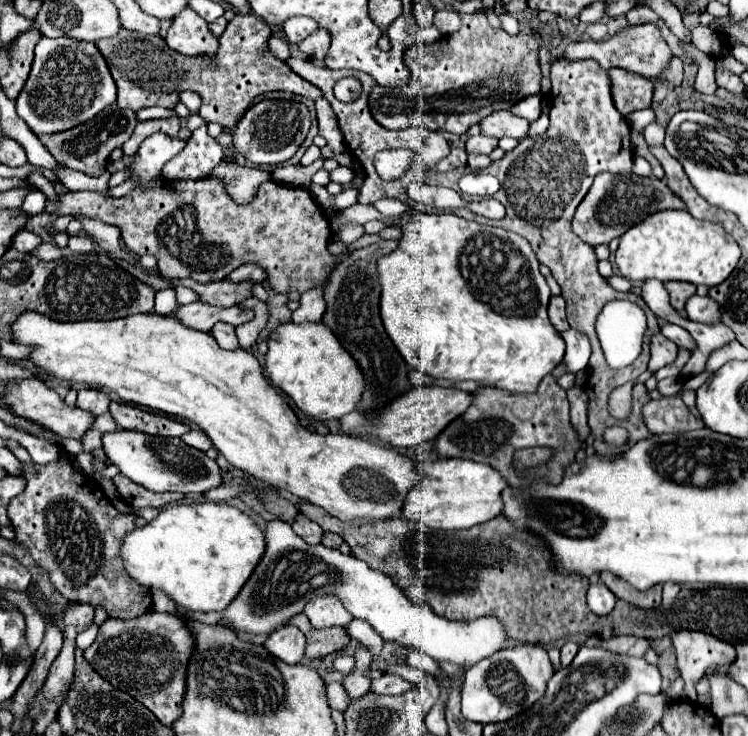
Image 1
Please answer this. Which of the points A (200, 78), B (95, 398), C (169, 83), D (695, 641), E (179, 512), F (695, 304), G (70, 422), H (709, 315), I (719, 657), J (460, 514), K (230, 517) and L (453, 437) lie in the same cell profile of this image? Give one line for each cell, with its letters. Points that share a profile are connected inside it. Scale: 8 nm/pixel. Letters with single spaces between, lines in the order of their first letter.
A C
B
D I
E K
F H
G
J
L

